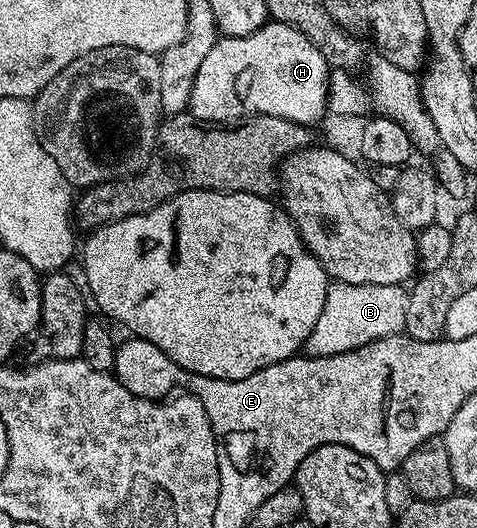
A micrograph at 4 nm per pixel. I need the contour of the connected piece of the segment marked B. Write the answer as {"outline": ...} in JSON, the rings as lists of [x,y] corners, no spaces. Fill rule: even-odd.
{"outline":[[[342,281],[330,284],[327,299],[323,299],[323,312],[311,335],[307,335],[304,352],[310,357],[339,355],[375,339],[398,336],[405,327],[408,298],[405,285],[348,285]]]}

